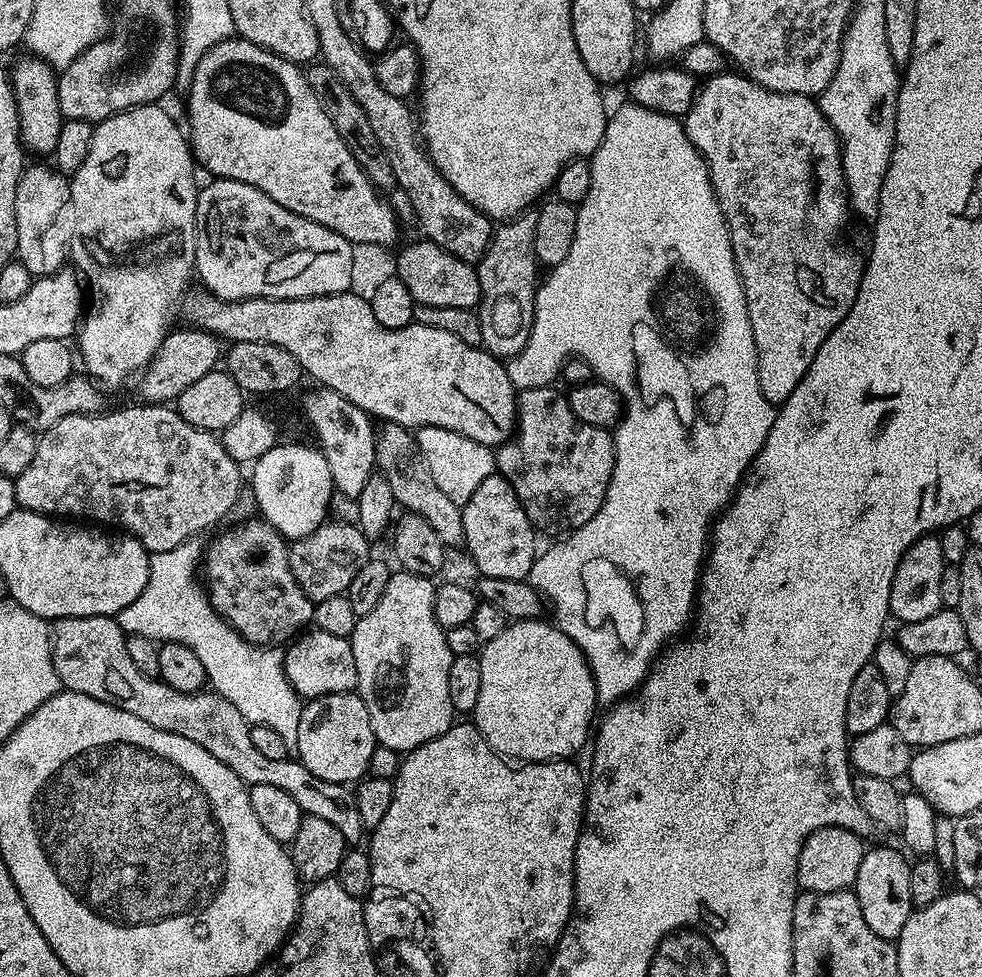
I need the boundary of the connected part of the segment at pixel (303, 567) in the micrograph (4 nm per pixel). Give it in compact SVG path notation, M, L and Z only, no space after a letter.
M325 522L318 526L318 530L314 530L314 534L306 534L306 538L291 541L288 553L294 578L315 602L347 593L350 582L354 582L354 574L358 574L358 570L362 570L362 566L370 558L368 548L370 542L359 526Z

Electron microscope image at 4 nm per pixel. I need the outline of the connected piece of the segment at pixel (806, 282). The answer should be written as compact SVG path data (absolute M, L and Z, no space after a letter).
M721 71L718 76L707 77L699 85L696 101L693 102L688 115L683 117L682 123L686 134L694 146L708 163L708 173L712 179L712 188L716 192L716 201L728 222L728 233L732 243L732 253L740 281L746 294L746 310L750 314L750 330L754 334L756 343L756 357L758 358L758 386L762 386L762 394L773 406L779 406L794 394L794 386L802 382L802 378L810 370L810 362L814 362L814 354L818 354L818 346L826 342L824 333L828 329L835 330L850 314L854 302L858 298L860 279L864 273L865 257L860 256L852 248L844 245L844 227L850 217L848 203L848 189L844 187L844 167L840 157L840 140L830 122L822 114L819 103L811 96L790 94L789 92L775 92L758 86L753 80L735 71Z

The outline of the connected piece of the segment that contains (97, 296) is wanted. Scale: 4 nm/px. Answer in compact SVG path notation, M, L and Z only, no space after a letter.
M159 103L140 104L136 108L127 108L125 112L119 112L110 118L99 121L94 127L94 138L90 142L90 154L86 154L86 162L82 162L80 169L70 178L75 215L74 226L76 227L71 245L70 260L82 273L83 279L86 281L87 291L90 293L90 303L83 313L78 329L78 341L80 340L78 356L79 359L80 356L84 359L85 369L83 368L83 371L104 390L120 388L132 375L135 377L147 369L149 362L160 351L168 333L173 331L174 325L177 323L177 321L175 322L176 312L178 316L178 309L189 291L188 283L194 280L196 266L196 198L198 195L196 172L198 173L198 165L193 157L190 140L185 129L181 125L179 128L176 125L175 118L166 109L160 107Z

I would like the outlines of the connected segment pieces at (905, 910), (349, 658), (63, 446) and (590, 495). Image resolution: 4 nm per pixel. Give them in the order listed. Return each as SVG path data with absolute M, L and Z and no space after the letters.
M869 847L862 858L862 866L858 866L858 878L854 885L856 897L862 906L862 918L866 918L866 926L870 926L870 930L874 930L874 934L883 940L893 942L900 939L902 926L906 926L906 918L910 918L914 911L910 894L912 864L909 857L903 851L900 852L892 848Z
M308 630L295 637L283 649L284 673L290 686L301 698L325 696L335 692L350 692L356 686L354 650L349 638L337 638L319 630Z
M137 403L137 408L120 408L117 412L101 411L99 414L85 414L82 416L67 416L54 426L43 429L39 433L34 458L30 466L22 470L20 476L15 477L16 503L25 512L40 512L49 518L84 518L89 516L92 520L101 520L101 525L115 526L129 536L135 536L142 542L142 546L149 554L174 550L174 546L185 544L187 540L199 537L199 532L207 530L211 524L216 524L240 500L240 472L241 465L226 452L223 439L215 432L207 432L198 426L190 426L186 418L182 418L175 407L164 404Z
M556 386L547 388L526 388L519 393L516 401L518 423L511 440L495 449L496 472L505 476L518 494L521 506L526 510L533 529L544 532L567 534L581 528L602 506L612 481L612 471L616 461L616 441L613 433L606 428L590 426L582 422L570 410L567 395Z

